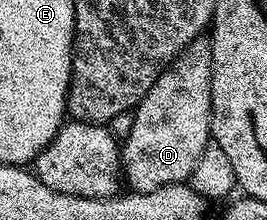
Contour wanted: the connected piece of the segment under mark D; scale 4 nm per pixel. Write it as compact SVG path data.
M203 36L192 40L181 54L162 71L152 88L133 111L131 134L121 143L121 177L131 191L147 194L168 184L186 182L192 176L200 156L211 145L210 117L212 116L212 48L210 38Z

